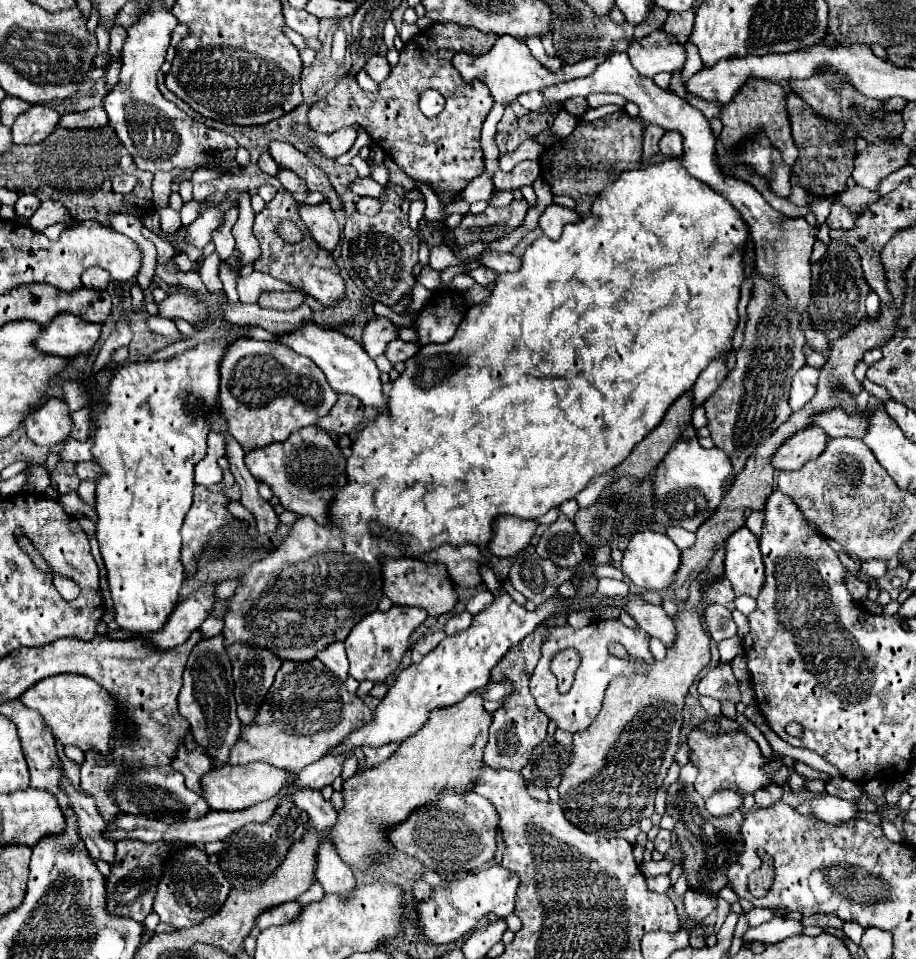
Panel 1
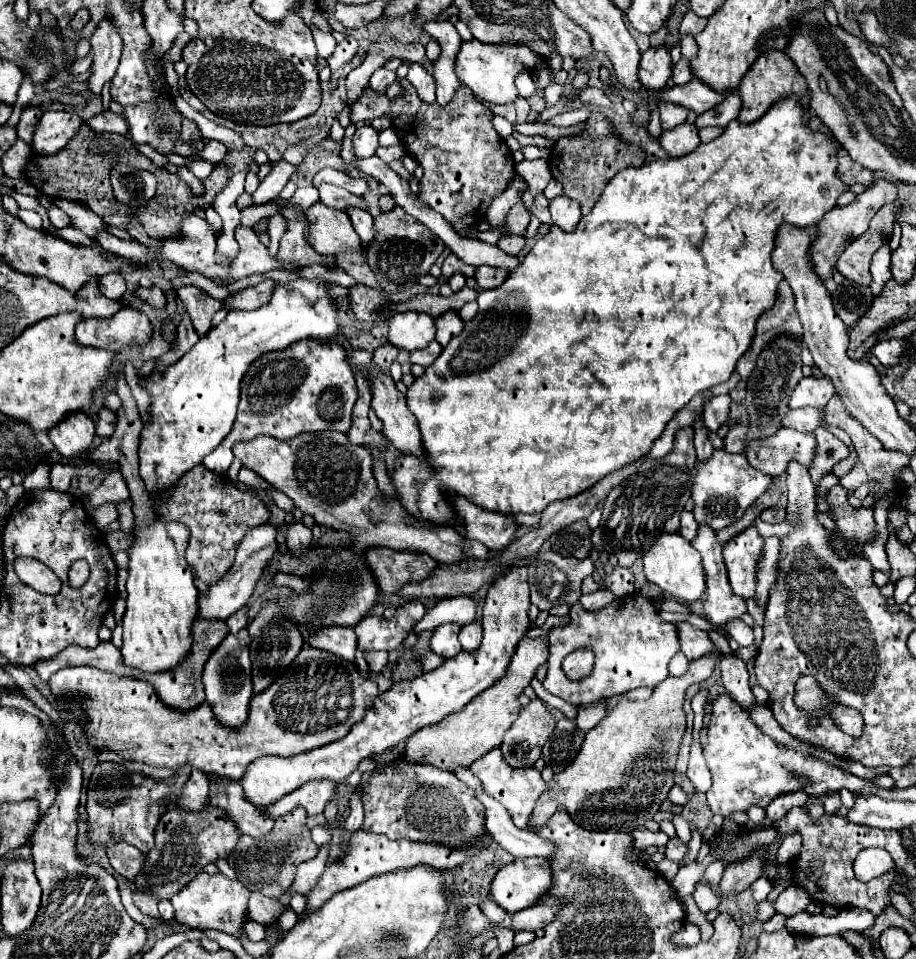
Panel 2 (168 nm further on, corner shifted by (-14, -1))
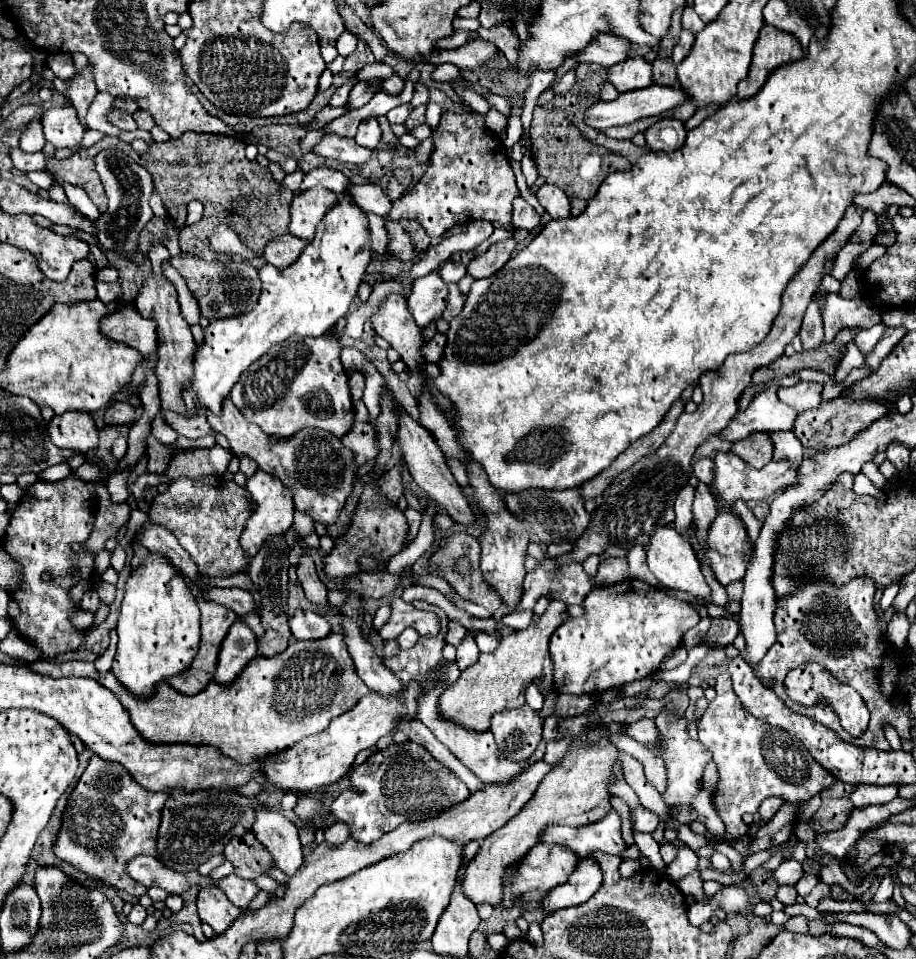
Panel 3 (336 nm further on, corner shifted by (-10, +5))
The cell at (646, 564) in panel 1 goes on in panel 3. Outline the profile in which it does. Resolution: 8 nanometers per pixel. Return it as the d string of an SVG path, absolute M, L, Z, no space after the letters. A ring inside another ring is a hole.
M674 527L656 529L656 533L652 535L650 545L648 545L648 567L664 587L686 591L686 593L690 593L698 599L708 599L710 597L710 587L704 581L700 561L696 559L692 545Z

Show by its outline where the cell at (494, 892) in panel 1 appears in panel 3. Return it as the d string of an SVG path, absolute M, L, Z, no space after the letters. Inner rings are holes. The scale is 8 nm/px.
M538 843L512 875L512 891L524 895L530 891L550 891L568 881L578 865L578 855L558 843Z

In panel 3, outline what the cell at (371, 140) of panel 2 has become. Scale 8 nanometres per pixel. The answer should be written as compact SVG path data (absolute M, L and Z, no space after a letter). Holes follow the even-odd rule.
M372 117L372 119L364 119L358 127L358 133L356 133L356 143L366 147L366 149L376 149L378 143L382 139L382 129L378 125L378 121Z

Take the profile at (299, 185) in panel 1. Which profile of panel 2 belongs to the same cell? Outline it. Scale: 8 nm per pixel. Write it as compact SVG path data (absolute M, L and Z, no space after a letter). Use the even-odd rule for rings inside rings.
M322 183L318 191L320 191L320 201L322 201L326 207L340 209L340 211L346 211L348 207L362 207L362 209L366 209L362 197L356 197L356 195L348 193L346 189L342 189L342 187Z

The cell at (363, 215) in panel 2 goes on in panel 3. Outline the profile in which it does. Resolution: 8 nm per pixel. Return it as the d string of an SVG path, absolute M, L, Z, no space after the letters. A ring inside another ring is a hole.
M368 215L368 223L370 223L370 241L372 241L372 251L386 257L386 249L388 249L388 233L386 233L386 225L384 225L384 217L378 215Z

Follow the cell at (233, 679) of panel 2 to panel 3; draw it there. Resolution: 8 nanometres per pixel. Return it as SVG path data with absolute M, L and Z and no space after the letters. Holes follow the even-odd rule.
M238 619L222 643L214 681L220 685L230 685L248 665L248 661L256 657L256 649L256 635L242 619Z

